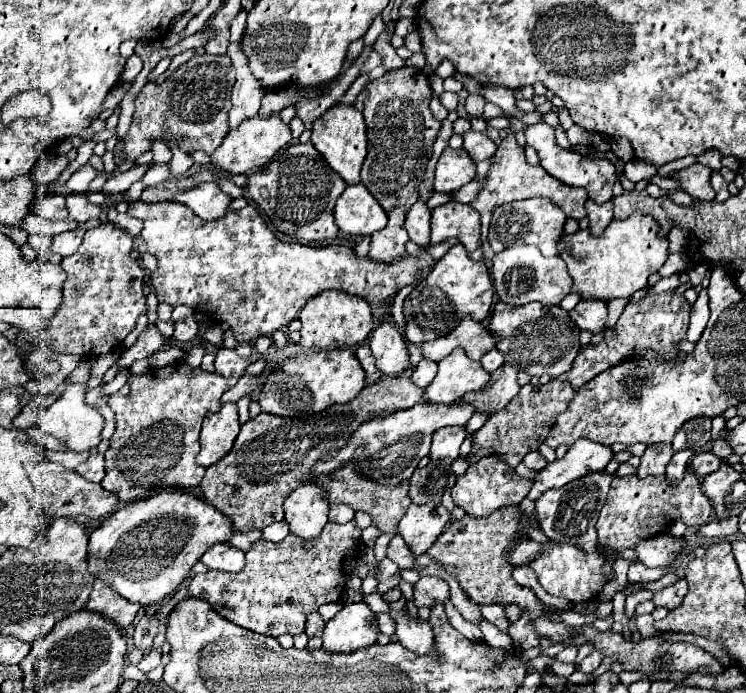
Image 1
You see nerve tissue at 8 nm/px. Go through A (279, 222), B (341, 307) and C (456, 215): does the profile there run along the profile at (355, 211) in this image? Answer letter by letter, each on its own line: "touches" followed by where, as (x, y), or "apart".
A: touches (333, 212)
B: apart
C: apart

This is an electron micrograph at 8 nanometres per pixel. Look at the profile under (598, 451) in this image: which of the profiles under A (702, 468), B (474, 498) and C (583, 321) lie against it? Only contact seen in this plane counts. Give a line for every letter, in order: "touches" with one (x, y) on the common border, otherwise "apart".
A: apart
B: touches (530, 488)
C: apart

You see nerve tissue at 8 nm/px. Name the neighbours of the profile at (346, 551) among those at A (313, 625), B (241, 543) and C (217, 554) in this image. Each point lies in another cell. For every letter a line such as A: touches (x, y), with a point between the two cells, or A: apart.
A: touches (306, 619)
B: touches (252, 543)
C: touches (231, 572)

